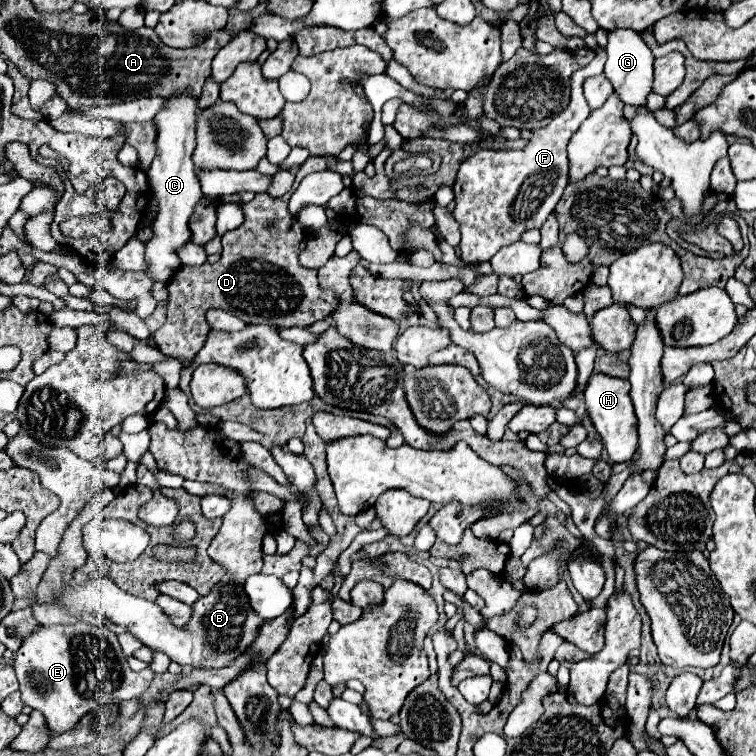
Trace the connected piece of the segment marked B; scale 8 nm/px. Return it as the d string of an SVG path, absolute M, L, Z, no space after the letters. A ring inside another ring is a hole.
M153 422L149 426L149 436L151 436L151 454L155 456L155 462L157 462L157 468L161 472L169 472L169 474L179 474L183 476L185 480L197 480L197 482L211 482L215 486L221 488L221 492L215 492L215 494L221 494L225 498L231 500L231 508L229 512L223 516L223 524L221 524L221 530L217 532L217 536L213 538L211 546L207 548L207 554L211 560L215 560L219 566L225 568L225 576L219 580L217 586L213 586L213 590L199 598L193 606L193 616L191 620L183 626L183 628L177 628L169 622L167 614L155 604L155 602L149 602L149 600L143 600L143 598L137 598L137 596L131 596L127 592L123 592L119 586L115 586L113 580L109 578L97 578L97 580L91 580L87 582L85 586L79 586L79 584L73 584L73 586L65 586L63 588L63 598L61 602L67 604L67 610L71 614L75 614L77 618L81 618L83 614L91 612L91 614L103 614L107 616L111 622L115 624L121 624L121 626L127 626L129 632L139 638L145 646L149 648L157 648L165 654L171 656L171 660L175 660L177 664L181 666L199 666L199 668L225 668L229 666L239 654L247 652L249 646L255 642L257 638L257 632L259 628L263 626L263 618L259 618L255 614L255 610L251 610L251 604L249 604L249 598L245 594L245 580L251 576L251 574L257 574L263 566L263 552L261 552L261 540L263 536L267 534L267 528L265 528L265 520L263 516L255 510L255 504L251 500L251 494L253 492L259 492L257 488L253 488L249 484L249 462L245 462L243 454L241 454L241 444L239 442L227 442L225 438L221 438L213 428L205 428L205 426L195 426L191 430L179 430L179 428L173 428L169 430L163 422Z

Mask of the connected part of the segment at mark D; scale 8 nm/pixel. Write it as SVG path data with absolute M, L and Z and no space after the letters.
M287 192L281 198L271 198L269 194L257 194L251 202L241 204L245 212L245 222L223 236L223 254L219 262L209 264L205 262L203 266L189 268L181 266L171 282L167 284L169 290L169 300L167 300L167 322L153 334L157 348L171 358L177 358L183 368L191 366L193 358L201 350L207 334L209 334L209 324L205 320L205 312L209 308L221 308L237 318L241 318L245 324L265 324L273 328L291 328L291 326L311 326L319 320L325 320L331 316L337 308L337 296L329 290L323 290L317 280L317 270L305 270L299 266L297 256L305 248L305 234L301 226L297 224L295 218L291 218L287 210L287 198L291 192Z

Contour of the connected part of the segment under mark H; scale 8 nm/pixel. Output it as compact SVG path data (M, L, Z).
M595 374L591 376L583 394L587 404L587 414L591 416L593 426L599 432L609 458L613 462L629 462L637 452L637 418L629 398L629 382L605 374Z

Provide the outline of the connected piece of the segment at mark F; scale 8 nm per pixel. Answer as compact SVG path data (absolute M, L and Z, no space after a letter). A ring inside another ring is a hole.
M597 50L593 62L571 76L571 102L567 110L553 118L545 128L533 130L525 148L477 150L461 164L453 186L457 202L453 216L461 224L459 252L465 264L491 260L499 248L517 242L525 230L541 228L547 216L555 210L567 186L567 142L591 112L581 86L585 78L601 74L603 66L605 50Z

